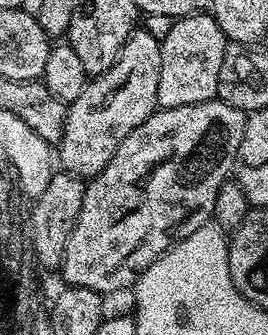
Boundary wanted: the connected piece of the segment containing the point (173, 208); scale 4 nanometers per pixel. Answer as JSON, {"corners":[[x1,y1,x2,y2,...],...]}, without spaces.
{"corners":[[213,100,202,104,190,104,182,108,157,109,145,122,138,124,138,128,134,128,134,132,130,132,130,136,126,136,126,140,122,140,122,144,118,144,118,152,114,152,110,164,106,164,103,172,97,174,85,185,84,195,82,196,82,212,78,212,74,232,70,232,66,252,60,262,59,273,64,274,65,283,68,286,90,288,94,292,105,296,111,296,115,290,124,290,127,286,128,289,135,287,136,281,140,278,140,273,146,268,150,268,150,264,154,264,154,260,161,258,171,248,172,243,180,242,186,236,190,236,190,232,198,232,198,228,205,226,212,218,214,196,218,192,218,188,233,173,238,144,242,144,245,121,245,111,235,110,230,104]]}

